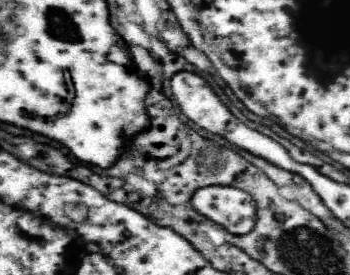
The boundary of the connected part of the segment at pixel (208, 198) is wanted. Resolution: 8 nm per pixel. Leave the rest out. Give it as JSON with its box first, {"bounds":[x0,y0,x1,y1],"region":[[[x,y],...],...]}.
{"bounds":[191,186,255,234],"region":[[[205,186],[195,190],[191,206],[231,234],[247,234],[255,226],[255,200],[235,186]]]}

